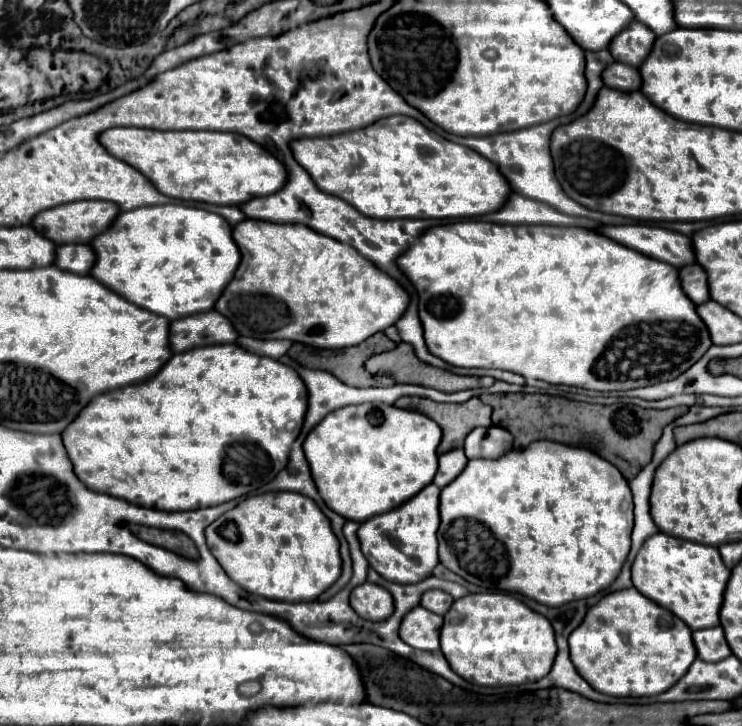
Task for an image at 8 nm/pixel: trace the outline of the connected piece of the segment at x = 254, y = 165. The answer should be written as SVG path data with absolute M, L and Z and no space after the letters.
M110 128L100 134L102 146L142 172L162 194L180 200L240 206L256 196L278 192L288 176L280 160L250 138L234 132Z

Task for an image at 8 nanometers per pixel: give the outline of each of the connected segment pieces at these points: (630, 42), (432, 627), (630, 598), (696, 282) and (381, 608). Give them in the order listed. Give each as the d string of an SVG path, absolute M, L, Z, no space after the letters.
M632 22L632 30L624 30L624 34L620 34L620 38L616 38L608 50L616 62L638 68L650 54L654 42L656 34L650 28L640 22Z
M416 606L400 624L400 638L416 650L440 650L442 616Z
M626 588L604 596L570 634L570 658L580 676L602 694L654 696L674 686L696 660L692 630L638 590Z
M700 264L684 266L680 268L680 280L682 288L688 294L688 298L694 304L704 304L710 300L710 290L708 290L708 276Z
M364 582L352 590L350 606L364 620L386 620L394 612L392 594L386 588L370 582Z

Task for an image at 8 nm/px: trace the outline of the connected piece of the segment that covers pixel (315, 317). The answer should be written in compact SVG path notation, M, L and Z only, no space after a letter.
M248 218L234 226L234 242L242 252L242 262L214 308L234 322L242 336L264 340L288 338L328 350L348 348L396 324L410 304L410 294L392 276L376 268L352 246L336 242L304 224L272 224Z

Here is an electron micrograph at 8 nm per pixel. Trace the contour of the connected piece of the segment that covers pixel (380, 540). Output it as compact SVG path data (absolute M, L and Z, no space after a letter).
M430 484L396 510L372 516L360 526L358 538L362 544L362 554L382 578L398 584L416 584L432 574L432 570L440 562L436 538L440 526L438 496L440 488L436 484Z

